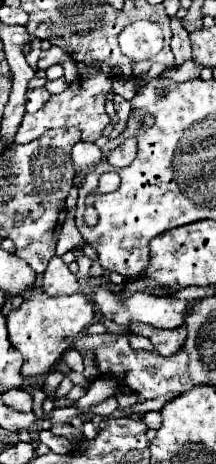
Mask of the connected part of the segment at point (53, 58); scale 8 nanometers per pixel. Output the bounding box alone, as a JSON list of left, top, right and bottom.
[38,46,68,70]

